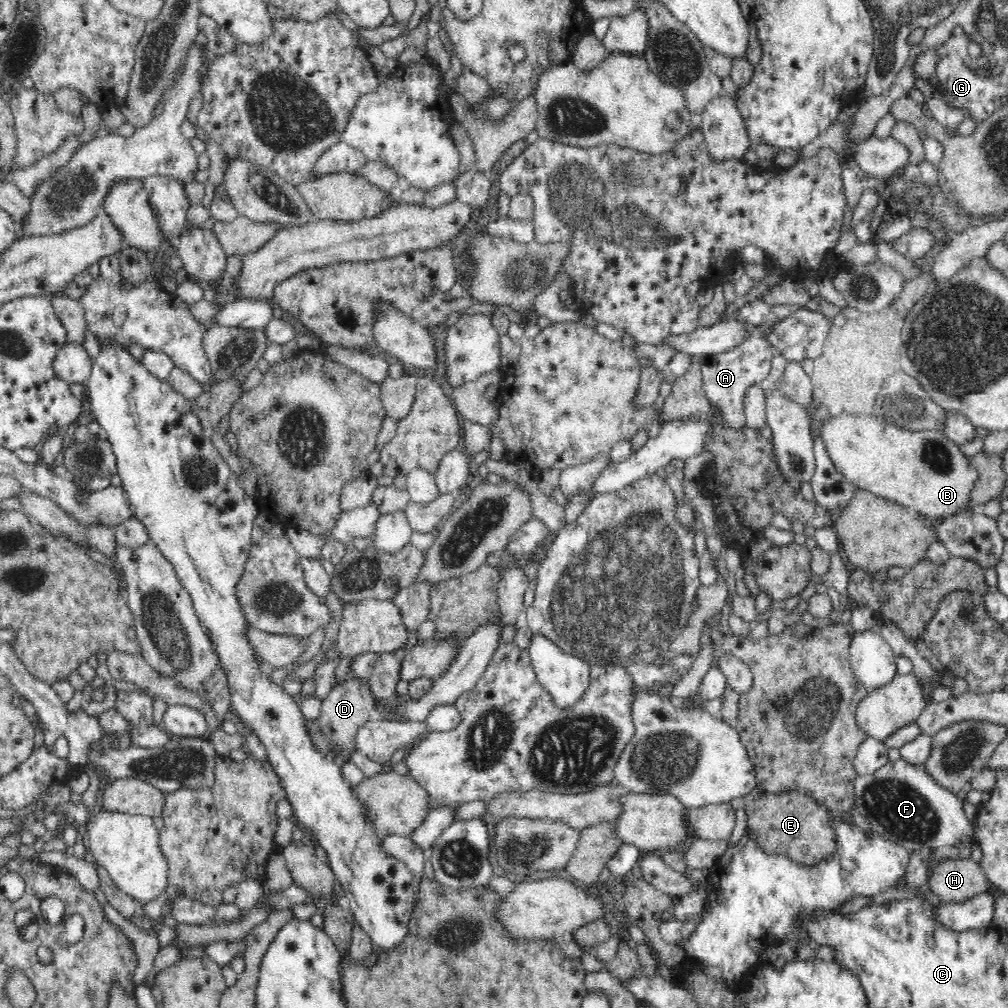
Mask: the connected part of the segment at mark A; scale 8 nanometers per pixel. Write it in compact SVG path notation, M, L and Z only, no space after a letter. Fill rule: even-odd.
M774 318L760 325L745 323L743 328L745 337L736 346L726 352L698 358L706 397L710 403L723 410L725 420L737 430L746 424L744 407L742 407L742 398L746 394L746 388L754 384L760 385L767 378L771 371L772 359L778 353L774 345L767 340L767 332L773 326L773 321Z

